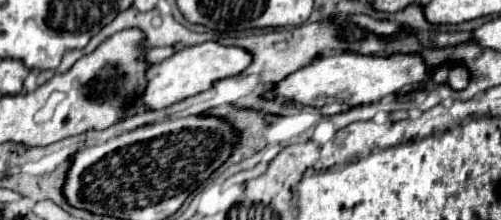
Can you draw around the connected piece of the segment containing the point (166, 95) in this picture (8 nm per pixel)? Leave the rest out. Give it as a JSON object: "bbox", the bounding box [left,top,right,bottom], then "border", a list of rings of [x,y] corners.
{"bbox":[134,42,252,110],"border":[[[204,42],[204,44],[180,48],[178,52],[174,52],[170,58],[162,60],[160,64],[148,66],[146,90],[134,102],[142,104],[150,110],[160,110],[160,108],[172,106],[174,102],[180,102],[188,96],[194,96],[198,92],[212,88],[212,84],[222,78],[230,78],[230,76],[240,74],[250,64],[250,60],[252,60],[252,56],[248,56],[246,50],[234,48],[234,46],[228,48],[218,42]]]}

